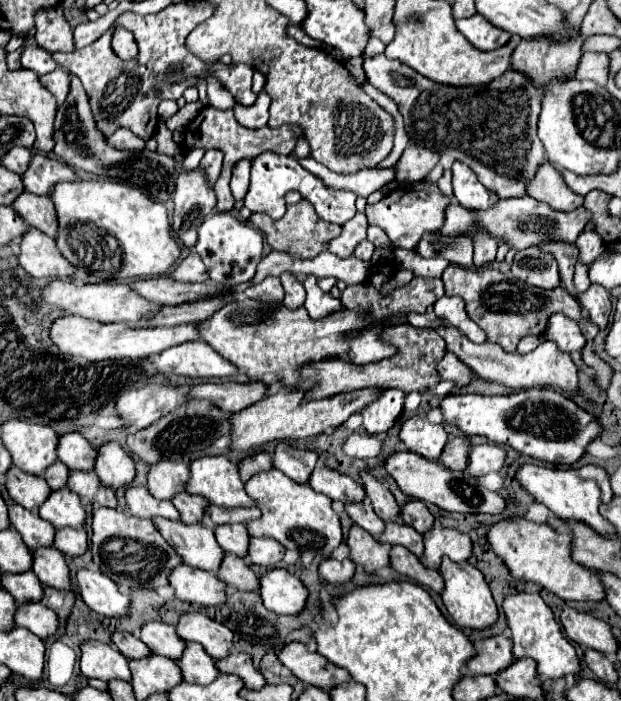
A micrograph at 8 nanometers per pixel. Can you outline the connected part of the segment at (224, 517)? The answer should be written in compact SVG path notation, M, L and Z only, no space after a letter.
M208 506L208 520L212 520L216 526L220 524L246 524L248 520L260 518L258 508L220 508L220 506Z

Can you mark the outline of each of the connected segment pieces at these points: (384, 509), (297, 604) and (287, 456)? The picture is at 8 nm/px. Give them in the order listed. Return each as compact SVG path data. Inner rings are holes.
M362 472L360 480L364 484L364 490L374 506L374 512L384 520L384 522L400 522L400 506L396 502L396 498L392 496L392 492L388 488L382 486L380 480L376 480L372 474Z
M274 568L260 578L260 596L268 610L276 614L296 614L304 610L310 592L300 578L284 568Z
M282 442L274 452L274 466L298 484L308 484L308 476L312 474L316 462L318 454L314 450L294 450Z

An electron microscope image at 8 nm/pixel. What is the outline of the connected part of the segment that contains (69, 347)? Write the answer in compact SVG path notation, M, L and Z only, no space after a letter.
M60 316L50 324L50 336L60 352L86 358L90 362L100 360L138 360L150 354L158 354L170 346L200 340L196 324L180 324L172 328L128 328L124 324L100 324L78 316Z

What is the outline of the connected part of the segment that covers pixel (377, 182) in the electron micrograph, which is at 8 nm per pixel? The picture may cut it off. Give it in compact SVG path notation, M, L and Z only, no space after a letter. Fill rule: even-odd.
M296 158L302 168L312 172L316 178L320 178L328 188L336 190L352 190L354 194L368 198L374 190L382 188L384 184L396 180L396 166L390 168L372 168L372 170L360 170L356 174L334 174L322 164L318 164L312 158Z

